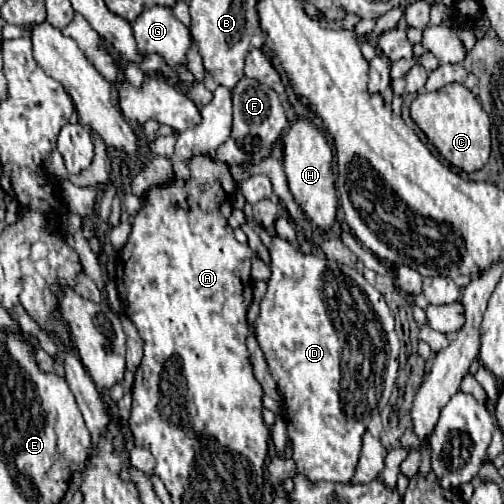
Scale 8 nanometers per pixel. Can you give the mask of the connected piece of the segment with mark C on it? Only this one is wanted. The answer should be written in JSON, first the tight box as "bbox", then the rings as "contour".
{"bbox":[411,83,491,173],"contour":[[[451,83],[439,91],[419,95],[411,103],[411,119],[427,135],[429,143],[433,143],[437,151],[457,169],[473,173],[487,163],[491,153],[491,121],[489,115],[483,111],[479,99],[461,83]]]}

